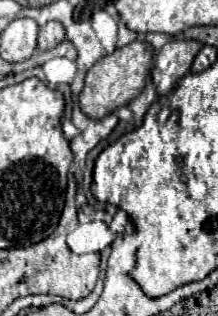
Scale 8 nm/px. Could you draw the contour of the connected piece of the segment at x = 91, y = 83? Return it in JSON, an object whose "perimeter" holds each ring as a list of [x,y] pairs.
{"perimeter":[[[132,41],[126,47],[120,47],[114,53],[104,55],[86,75],[86,83],[84,83],[84,89],[80,93],[80,109],[92,119],[102,119],[108,113],[116,111],[118,107],[128,105],[130,99],[134,99],[142,93],[146,77],[148,77],[150,67],[152,67],[154,53],[156,51],[150,43]]]}

